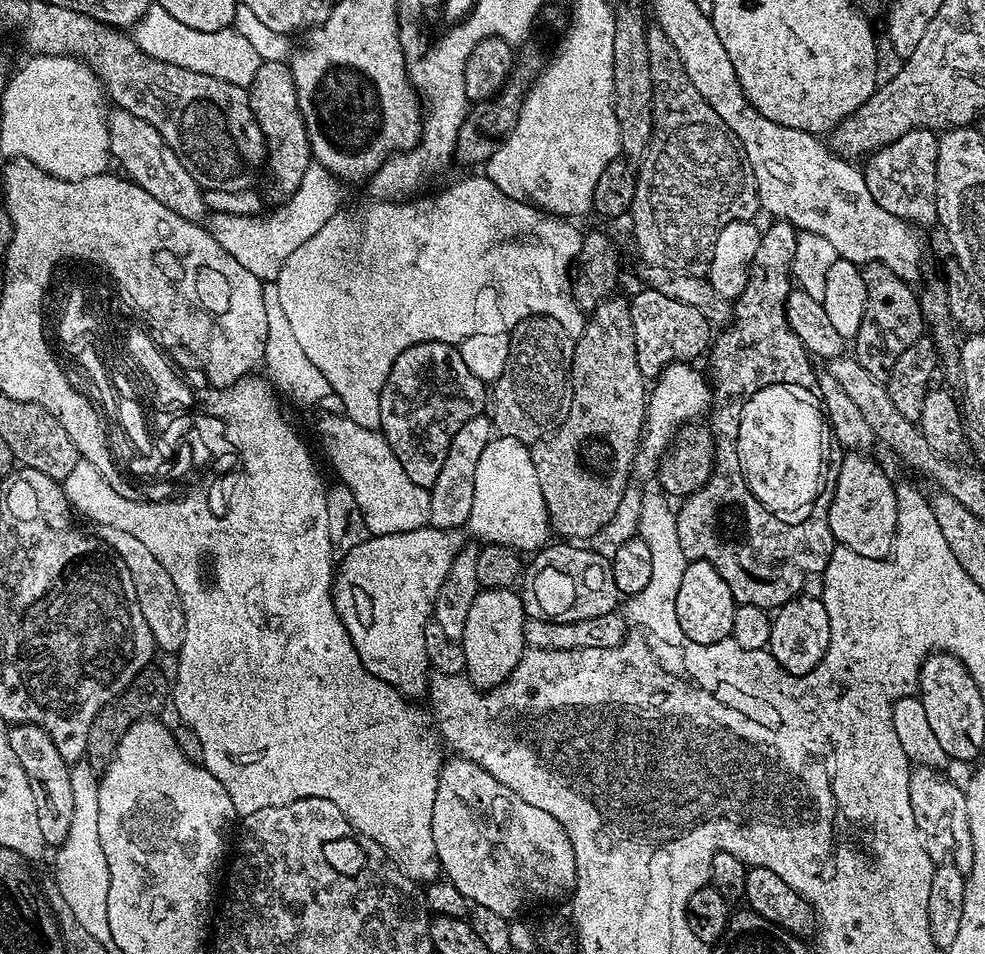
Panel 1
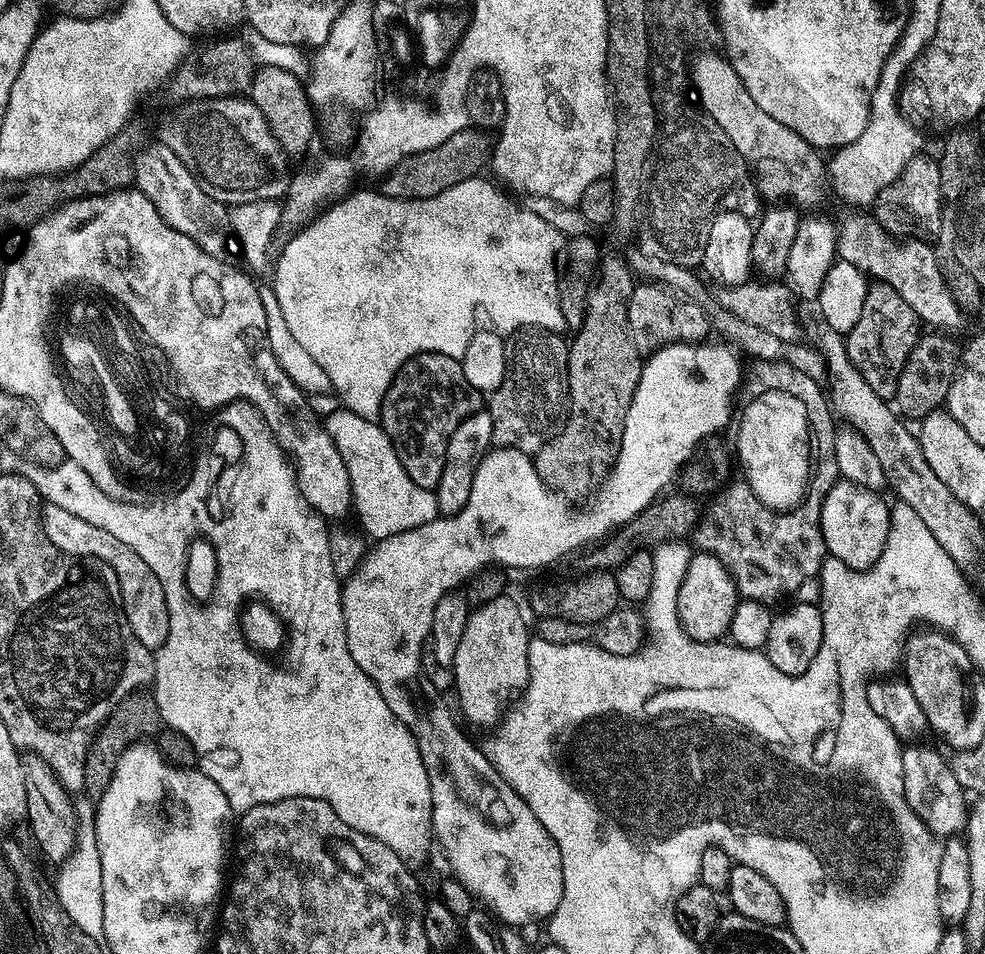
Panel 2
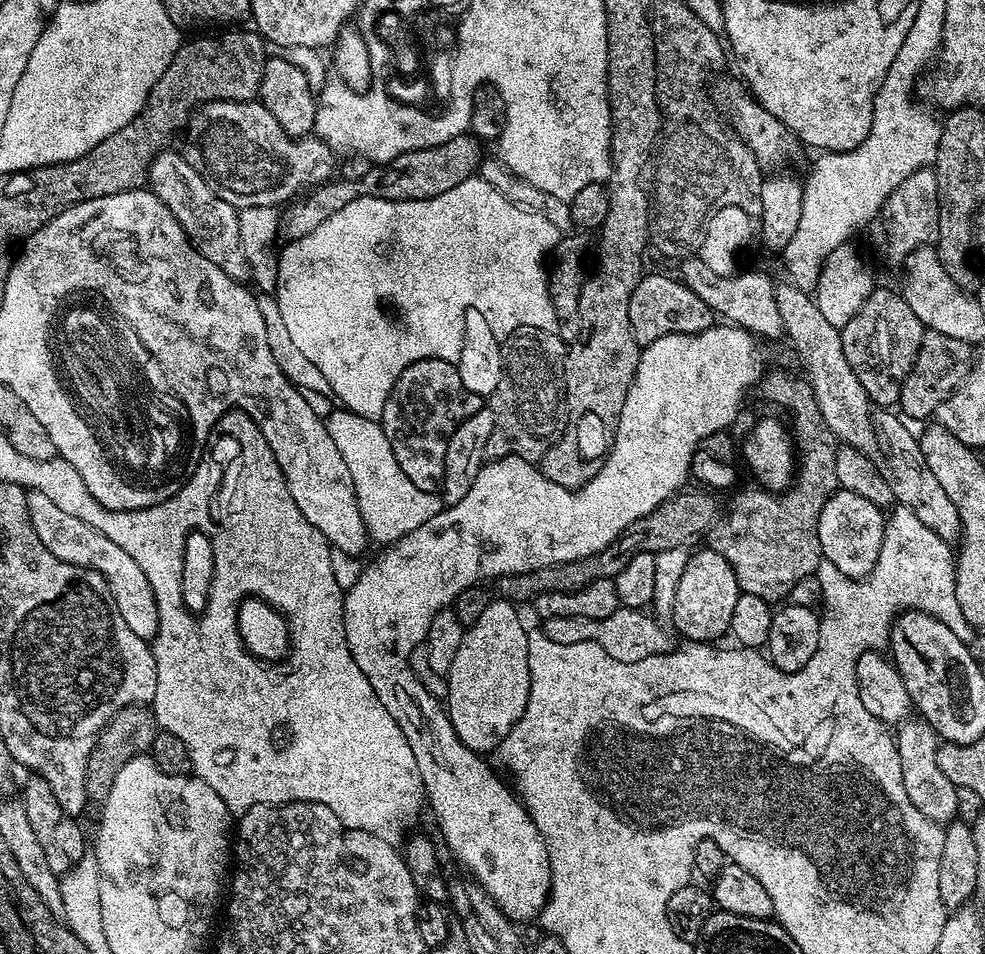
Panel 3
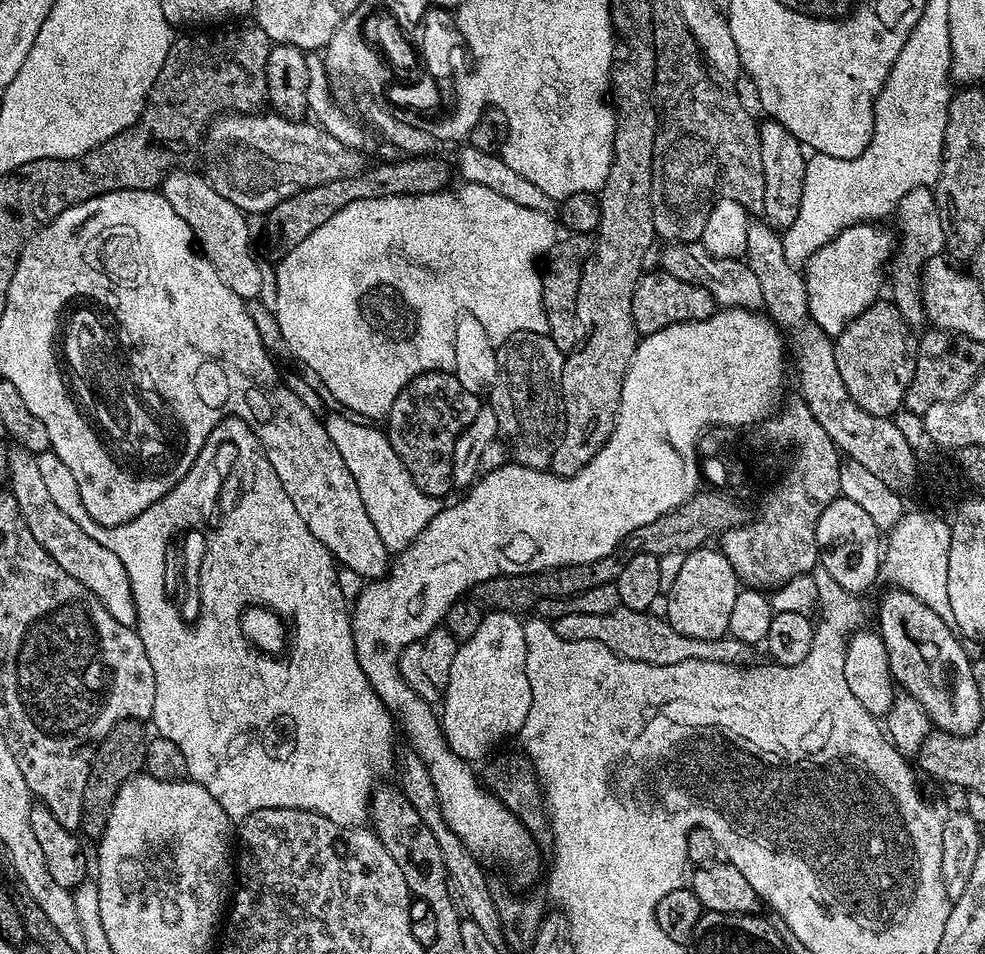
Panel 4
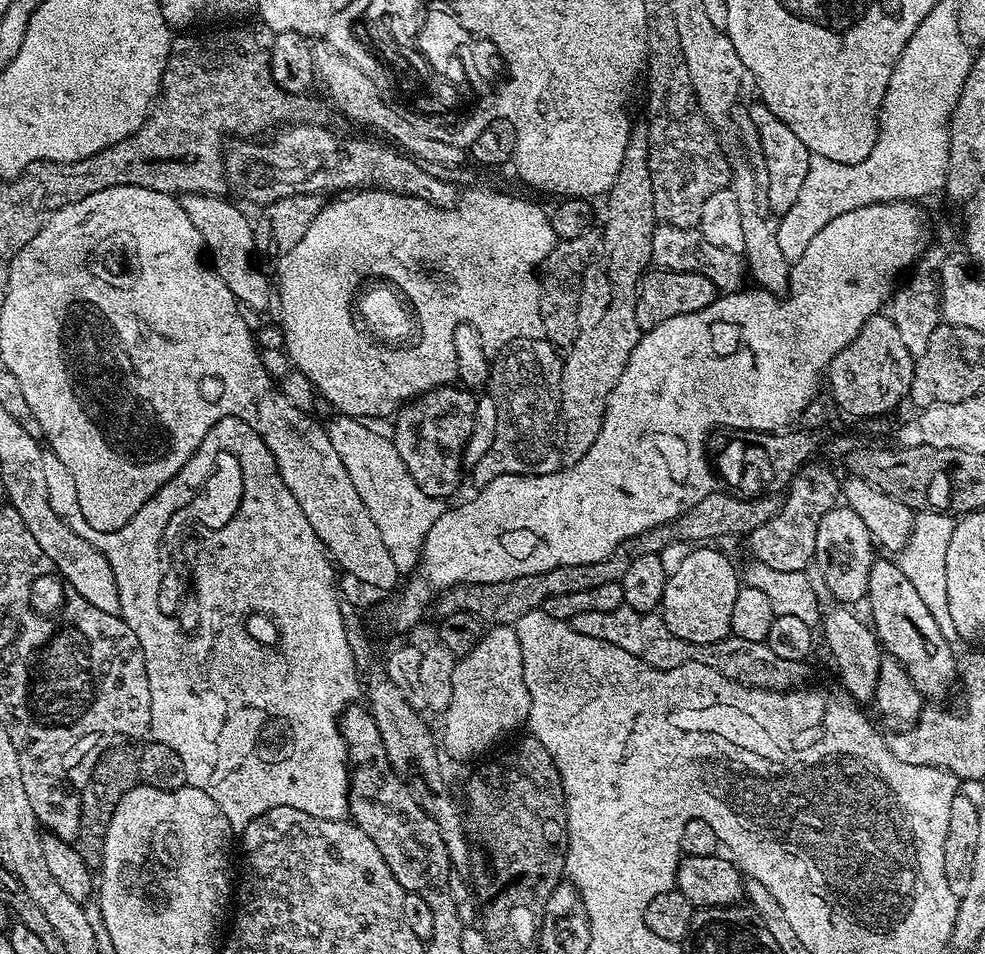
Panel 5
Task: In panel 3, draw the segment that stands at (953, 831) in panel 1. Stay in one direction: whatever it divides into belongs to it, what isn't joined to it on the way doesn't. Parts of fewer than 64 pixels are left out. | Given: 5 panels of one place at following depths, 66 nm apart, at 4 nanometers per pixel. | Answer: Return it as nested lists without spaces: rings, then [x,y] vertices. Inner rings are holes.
[[[909,718],[903,724],[895,725],[894,739],[898,758],[902,762],[902,778],[906,786],[906,794],[910,794],[910,802],[924,815],[941,826],[957,819],[956,811],[960,808],[960,796],[956,784],[942,774],[942,766],[938,766],[936,750],[938,737],[936,731],[922,718]]]

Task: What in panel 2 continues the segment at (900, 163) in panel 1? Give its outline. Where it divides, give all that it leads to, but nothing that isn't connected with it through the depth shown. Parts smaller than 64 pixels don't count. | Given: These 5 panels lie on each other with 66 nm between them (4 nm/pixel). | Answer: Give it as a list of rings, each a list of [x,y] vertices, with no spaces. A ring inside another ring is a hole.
[[[917,154],[900,171],[896,180],[890,181],[874,197],[874,215],[885,229],[906,238],[932,238],[939,233],[940,217],[940,164],[930,157]]]

